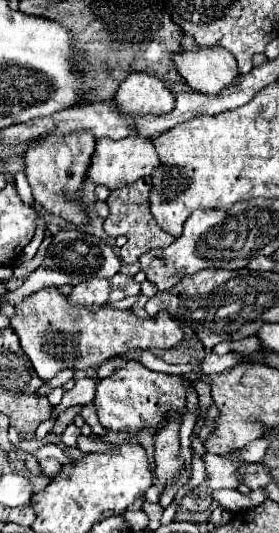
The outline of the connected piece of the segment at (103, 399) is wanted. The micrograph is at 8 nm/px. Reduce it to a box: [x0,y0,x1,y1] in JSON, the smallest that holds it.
[94,360,192,436]

